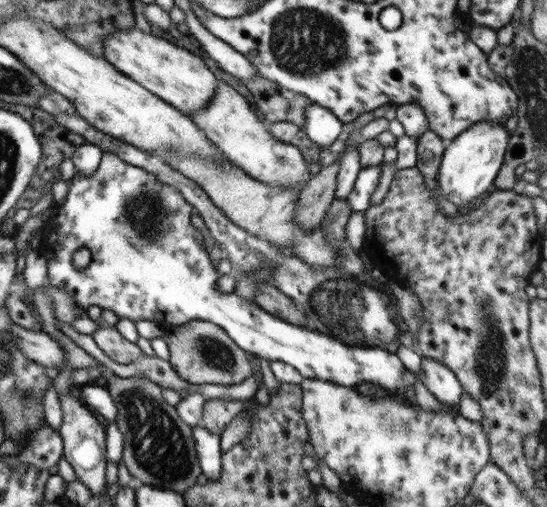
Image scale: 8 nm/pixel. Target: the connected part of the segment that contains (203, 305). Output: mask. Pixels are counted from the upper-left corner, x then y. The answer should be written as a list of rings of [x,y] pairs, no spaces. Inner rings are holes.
[[[103,152],[100,165],[93,175],[76,172],[72,183],[65,190],[68,195],[64,203],[54,204],[47,211],[37,252],[47,260],[50,285],[67,289],[76,305],[86,309],[98,306],[102,310],[114,312],[119,319],[128,319],[134,323],[147,320],[167,323],[171,327],[193,320],[214,323],[226,331],[240,350],[262,359],[283,361],[307,379],[328,381],[348,388],[373,383],[395,397],[404,399],[407,389],[419,387],[418,376],[404,368],[400,358],[384,348],[377,346],[363,349],[344,345],[315,330],[282,321],[235,292],[222,293],[217,287],[220,273],[210,262],[202,234],[190,222],[192,205],[175,187],[158,181],[155,175],[145,169],[130,165],[116,154]],[[82,247],[90,250],[91,260],[84,270],[77,270],[72,264],[72,255]]]

